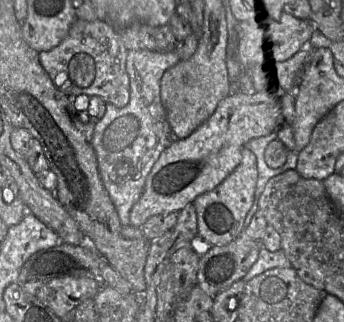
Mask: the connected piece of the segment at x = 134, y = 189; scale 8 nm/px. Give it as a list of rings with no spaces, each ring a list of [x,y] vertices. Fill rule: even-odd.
[[[175,49],[169,52],[128,50],[129,102],[122,108],[106,103],[104,116],[94,126],[92,145],[99,174],[123,226],[130,226],[131,209],[140,199],[149,173],[161,153],[175,139],[161,102],[160,86],[164,72],[179,60]]]

